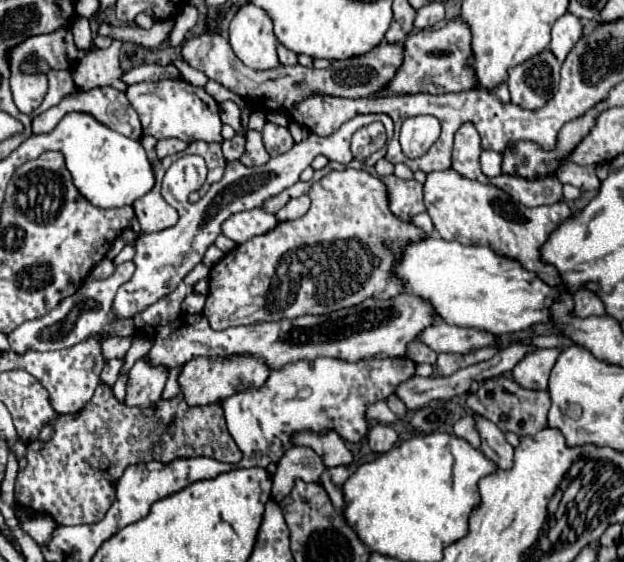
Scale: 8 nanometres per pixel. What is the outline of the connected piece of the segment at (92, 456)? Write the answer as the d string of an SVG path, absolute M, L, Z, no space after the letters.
M98 385L94 397L84 405L84 409L82 409L78 415L62 415L62 417L56 421L56 425L54 425L54 437L52 437L48 443L34 441L34 443L28 445L28 453L26 453L28 463L26 463L26 469L20 471L18 477L16 477L16 501L22 503L22 505L30 503L30 509L32 509L34 513L48 513L48 515L52 515L60 525L98 523L98 521L106 515L106 511L110 509L110 505L112 505L112 501L114 501L114 493L116 493L116 491L114 491L114 485L112 485L112 483L118 481L118 479L122 477L122 473L124 473L124 469L126 469L128 465L146 463L146 461L154 461L154 459L156 459L156 461L162 461L162 463L168 463L168 461L178 459L178 457L198 457L198 455L214 457L214 459L218 459L218 461L222 461L222 463L238 463L238 461L242 459L240 449L236 447L234 439L230 437L230 433L228 433L228 429L226 429L224 413L222 413L222 407L220 407L218 403L206 405L206 407L188 407L188 405L184 403L182 395L178 395L174 401L164 401L164 399L160 399L158 403L154 403L154 405L148 407L148 409L134 409L134 407L126 407L124 403L116 403L116 399L114 399L114 395L112 395L112 389L106 387L106 385Z

